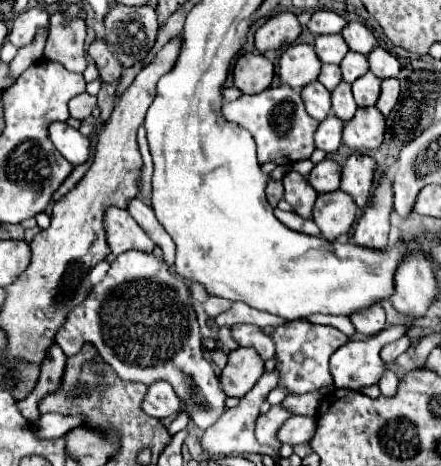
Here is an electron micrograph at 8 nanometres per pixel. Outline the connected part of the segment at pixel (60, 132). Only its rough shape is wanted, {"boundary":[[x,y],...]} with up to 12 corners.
{"boundary":[[65,122],[47,132],[55,148],[73,166],[89,156],[89,138]]}

